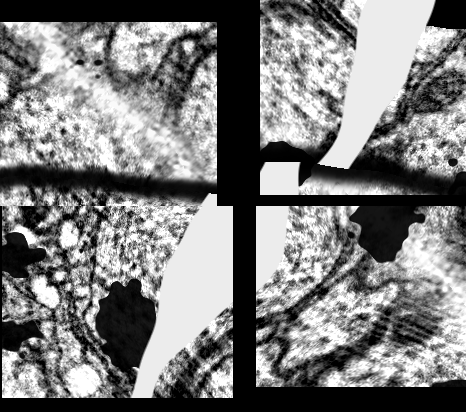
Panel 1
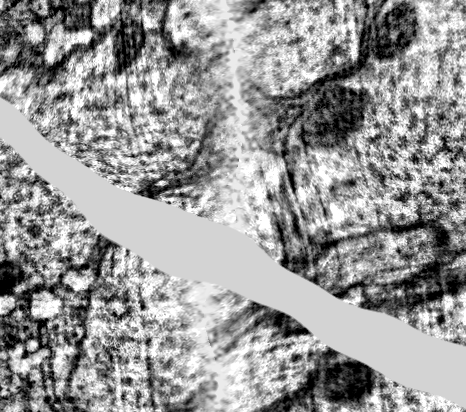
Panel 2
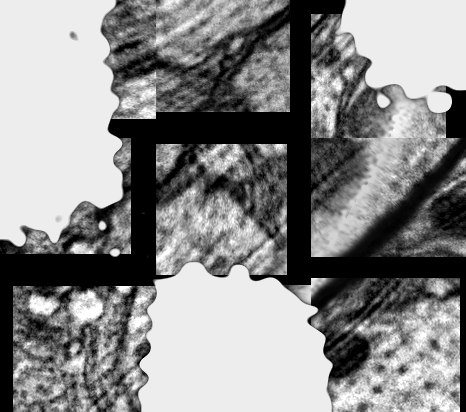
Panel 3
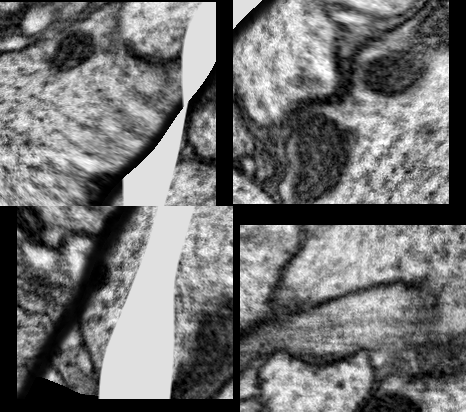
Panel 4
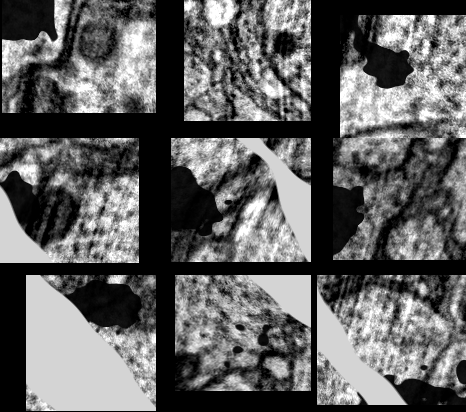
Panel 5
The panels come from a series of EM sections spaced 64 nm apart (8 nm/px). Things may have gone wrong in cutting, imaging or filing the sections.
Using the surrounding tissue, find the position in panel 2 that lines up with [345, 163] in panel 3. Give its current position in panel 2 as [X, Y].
[340, 111]

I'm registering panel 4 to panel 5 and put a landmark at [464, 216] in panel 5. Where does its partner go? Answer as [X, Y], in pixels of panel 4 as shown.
[250, 91]

